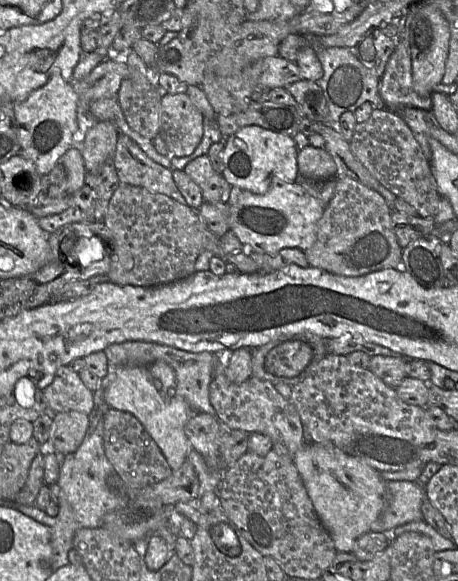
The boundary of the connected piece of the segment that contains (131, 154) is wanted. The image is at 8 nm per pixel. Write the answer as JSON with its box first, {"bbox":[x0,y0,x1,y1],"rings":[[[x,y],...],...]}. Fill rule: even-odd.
{"bbox":[113,133,186,204],"rings":[[[119,133],[113,163],[120,184],[139,186],[150,192],[164,194],[180,204],[186,204],[184,197],[173,180],[173,170],[165,168],[151,160],[129,137]]]}

